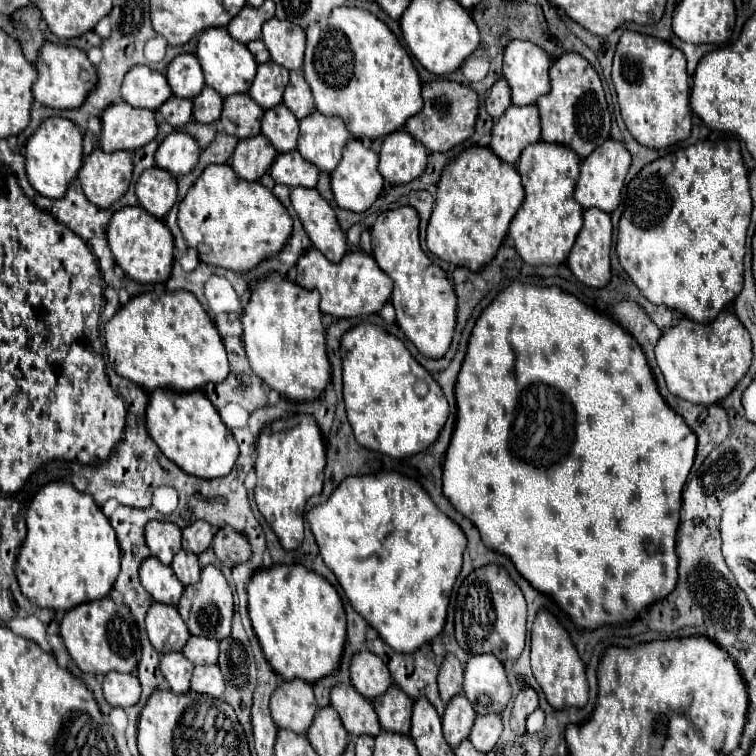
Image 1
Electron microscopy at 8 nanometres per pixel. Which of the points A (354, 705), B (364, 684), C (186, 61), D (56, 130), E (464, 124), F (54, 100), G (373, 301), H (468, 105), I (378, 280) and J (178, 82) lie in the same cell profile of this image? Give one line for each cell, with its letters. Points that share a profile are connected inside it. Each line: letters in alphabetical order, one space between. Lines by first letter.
A
B
C J
D
E H
F
G I

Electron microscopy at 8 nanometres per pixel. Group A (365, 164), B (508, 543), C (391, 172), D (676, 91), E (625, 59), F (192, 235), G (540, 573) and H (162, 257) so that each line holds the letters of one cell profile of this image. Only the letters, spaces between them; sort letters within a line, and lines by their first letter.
A
B G
C
D E
F
H

